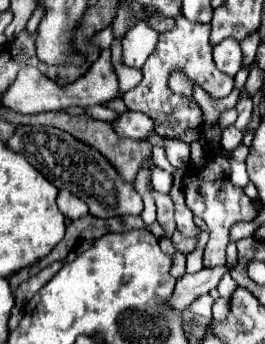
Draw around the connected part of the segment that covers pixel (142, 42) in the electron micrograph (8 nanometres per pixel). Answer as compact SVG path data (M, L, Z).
M138 22L122 40L122 64L130 68L142 68L148 56L154 52L158 32L146 22Z

